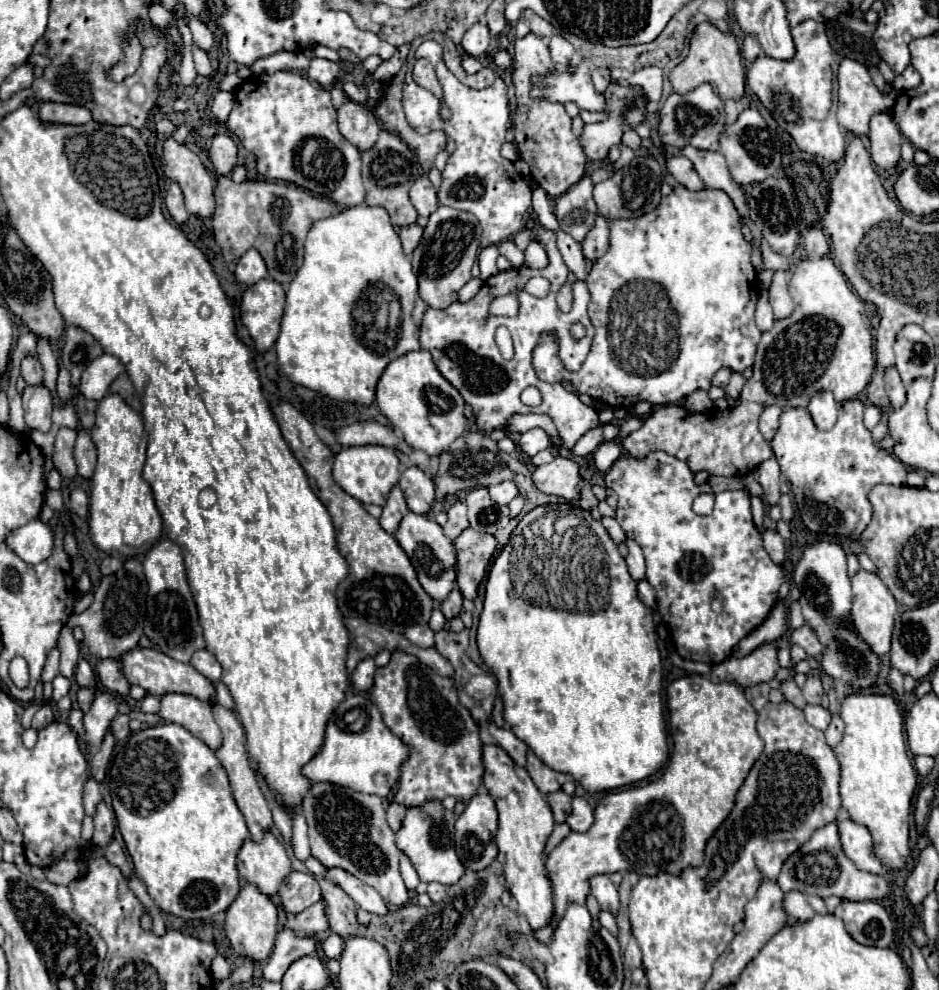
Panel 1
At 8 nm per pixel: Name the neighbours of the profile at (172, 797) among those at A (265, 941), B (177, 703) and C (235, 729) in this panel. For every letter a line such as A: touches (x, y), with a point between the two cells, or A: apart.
A: touches (234, 899)
B: touches (190, 732)
C: touches (232, 793)

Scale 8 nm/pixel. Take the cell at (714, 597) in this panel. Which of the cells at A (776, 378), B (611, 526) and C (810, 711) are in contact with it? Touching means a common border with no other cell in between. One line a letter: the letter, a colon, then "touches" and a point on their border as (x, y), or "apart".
A: touches (665, 453)
B: touches (620, 526)
C: apart

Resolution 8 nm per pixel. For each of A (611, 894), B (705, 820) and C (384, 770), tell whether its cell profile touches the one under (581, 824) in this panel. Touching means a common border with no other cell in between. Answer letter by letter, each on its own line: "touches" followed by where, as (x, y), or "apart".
A: apart
B: touches (589, 826)
C: apart

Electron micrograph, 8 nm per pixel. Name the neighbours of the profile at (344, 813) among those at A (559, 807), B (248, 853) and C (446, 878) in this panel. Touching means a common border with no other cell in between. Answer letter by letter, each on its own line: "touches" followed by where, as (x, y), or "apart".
A: apart
B: apart
C: touches (397, 844)

